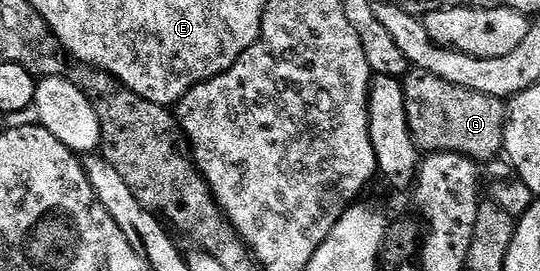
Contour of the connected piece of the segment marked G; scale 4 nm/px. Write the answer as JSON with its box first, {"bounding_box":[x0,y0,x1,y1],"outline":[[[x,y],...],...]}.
{"bounding_box":[402,68,508,163],"outline":[[[413,68],[402,78],[406,95],[406,119],[414,143],[431,153],[454,152],[477,163],[501,156],[504,148],[504,125],[508,122],[505,102],[498,97],[482,95],[454,83],[446,83],[429,73]]]}

